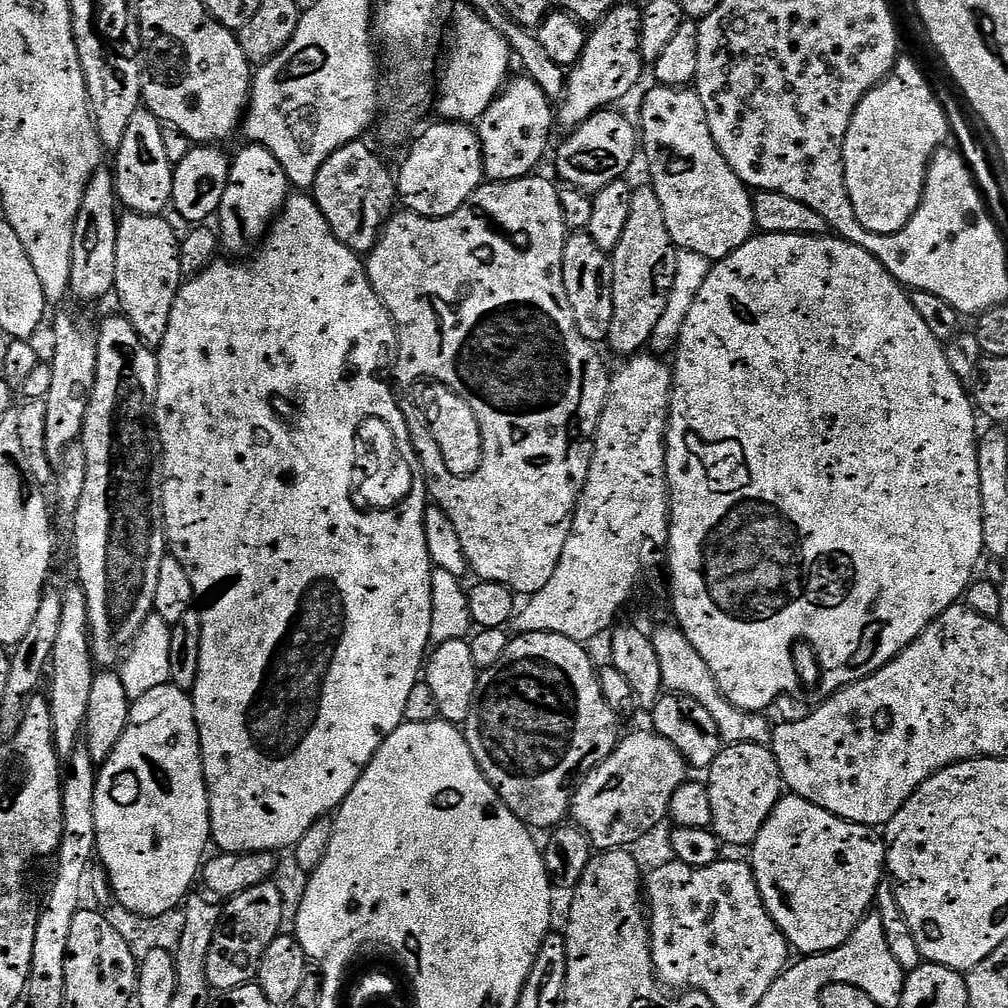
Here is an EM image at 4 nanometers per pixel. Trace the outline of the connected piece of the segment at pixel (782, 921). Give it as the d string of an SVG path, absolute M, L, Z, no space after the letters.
M791 794L781 795L758 838L750 845L750 852L750 867L762 902L789 945L800 954L829 952L847 942L873 907L876 888L886 872L886 845L875 827L852 824Z

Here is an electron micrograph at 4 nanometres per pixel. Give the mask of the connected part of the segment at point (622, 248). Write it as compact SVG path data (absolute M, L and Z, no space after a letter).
M651 186L637 187L632 194L626 230L610 256L614 314L608 339L617 357L631 358L649 347L651 334L666 311L667 298L674 286L677 251L670 230L666 230L666 214L662 214L658 194Z

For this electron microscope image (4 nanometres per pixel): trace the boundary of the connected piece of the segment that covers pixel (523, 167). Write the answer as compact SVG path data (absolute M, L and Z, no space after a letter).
M527 74L513 75L504 91L497 96L495 102L484 111L478 121L478 131L486 153L486 176L489 181L521 180L523 176L531 176L537 171L540 159L548 148L548 139L552 136L552 120L554 124L554 104L549 100L542 86L538 86Z

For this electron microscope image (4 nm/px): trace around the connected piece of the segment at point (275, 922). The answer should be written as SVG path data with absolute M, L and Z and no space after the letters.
M267 882L246 889L244 893L238 893L223 905L222 923L216 929L216 937L212 943L212 949L208 955L208 983L217 993L229 992L243 984L251 984L260 975L262 966L262 954L274 942L276 936L281 935L284 924L284 896L276 882Z

